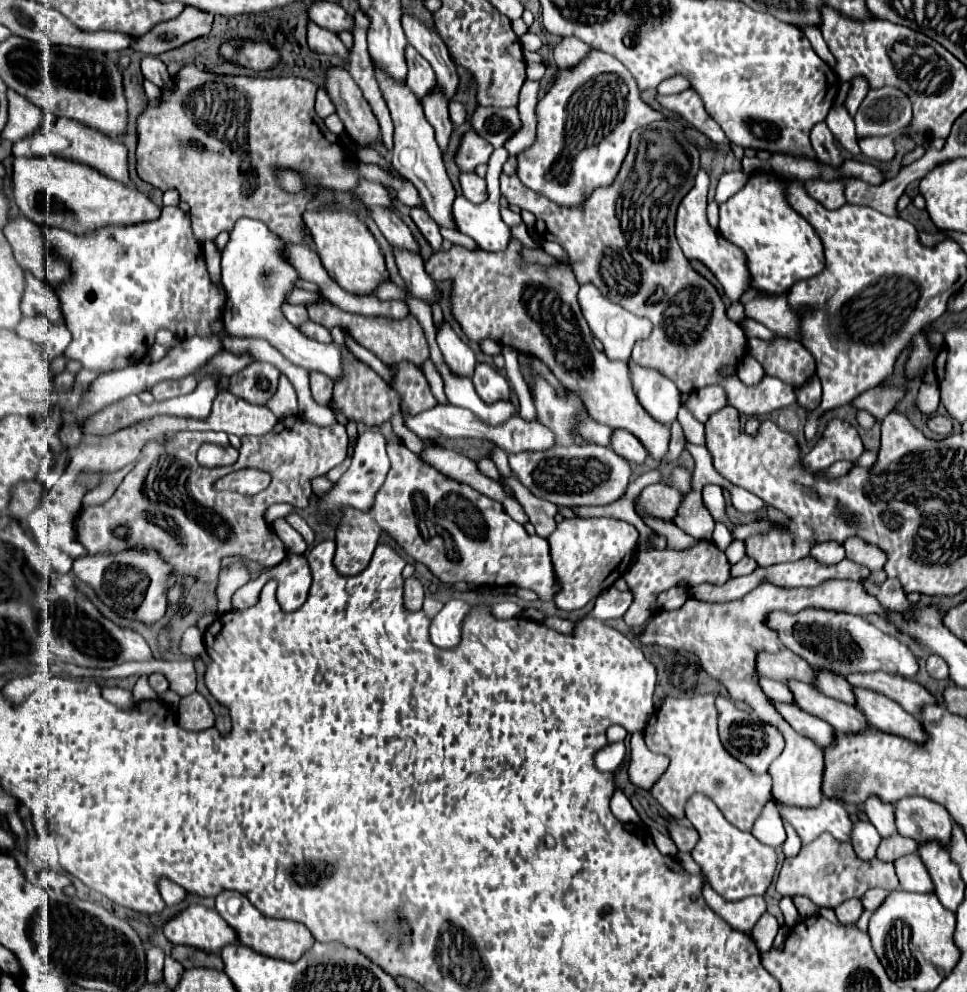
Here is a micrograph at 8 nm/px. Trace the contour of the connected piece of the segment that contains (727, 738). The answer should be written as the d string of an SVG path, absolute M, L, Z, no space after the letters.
M719 695L717 701L715 701L715 705L717 705L717 711L719 711L719 737L723 741L723 747L735 759L739 759L741 763L745 763L753 773L767 773L767 767L771 765L771 761L783 751L785 743L783 743L781 733L775 727L771 727L771 725L755 719L753 715L749 715L745 711L739 711L733 705L733 701L727 699L727 697Z

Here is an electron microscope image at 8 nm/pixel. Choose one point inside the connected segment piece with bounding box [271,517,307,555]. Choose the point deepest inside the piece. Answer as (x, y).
(294, 543)

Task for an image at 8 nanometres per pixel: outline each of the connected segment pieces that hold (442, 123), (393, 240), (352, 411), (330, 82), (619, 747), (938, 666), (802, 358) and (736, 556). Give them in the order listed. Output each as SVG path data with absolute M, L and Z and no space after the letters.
M435 89L427 99L423 99L423 109L425 109L427 121L429 121L431 127L435 129L437 145L441 147L441 151L447 151L453 125L451 125L451 119L449 119L447 101L445 101L445 97L439 93L439 89Z
M373 207L371 217L373 217L373 221L379 227L379 231L389 241L391 247L407 249L411 253L421 253L421 247L419 247L417 239L413 237L411 229L393 211L389 211L385 207Z
M339 347L343 357L343 375L339 381L335 381L333 389L333 407L337 413L343 413L347 419L365 423L365 425L381 425L385 423L393 413L399 411L399 397L397 393L383 381L369 365L359 361L347 347Z
M343 65L329 67L325 89L345 125L347 135L351 135L351 139L359 145L371 145L373 139L379 137L379 123L349 69Z
M611 743L595 753L595 767L599 771L615 771L619 763L625 757L625 745L623 743Z
M931 655L927 659L927 673L933 679L949 679L949 665L939 655Z
M753 337L749 339L747 347L749 355L763 365L767 375L777 377L787 385L801 387L811 379L811 375L815 375L815 359L799 341L783 337L763 341Z
M733 541L727 549L725 549L725 555L731 563L737 563L741 561L743 557L747 557L747 549L745 549L745 541Z

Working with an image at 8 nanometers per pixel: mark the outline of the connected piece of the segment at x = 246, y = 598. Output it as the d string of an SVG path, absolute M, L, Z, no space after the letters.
M265 569L257 579L251 579L247 585L239 587L239 589L233 593L233 597L231 597L231 607L233 607L235 611L239 611L239 609L247 609L247 607L255 605L257 599L259 599L261 589L263 589L263 585L265 585L265 581L271 579L271 577L277 577L277 571Z

